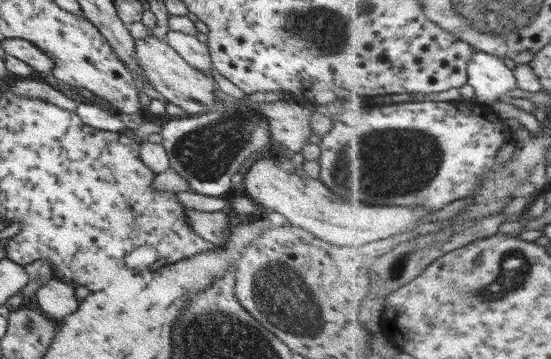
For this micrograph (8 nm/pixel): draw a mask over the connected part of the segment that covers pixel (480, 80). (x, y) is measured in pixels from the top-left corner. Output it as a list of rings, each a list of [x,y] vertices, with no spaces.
[[[474,52],[468,68],[478,103],[490,105],[519,88],[515,72],[498,55]]]

